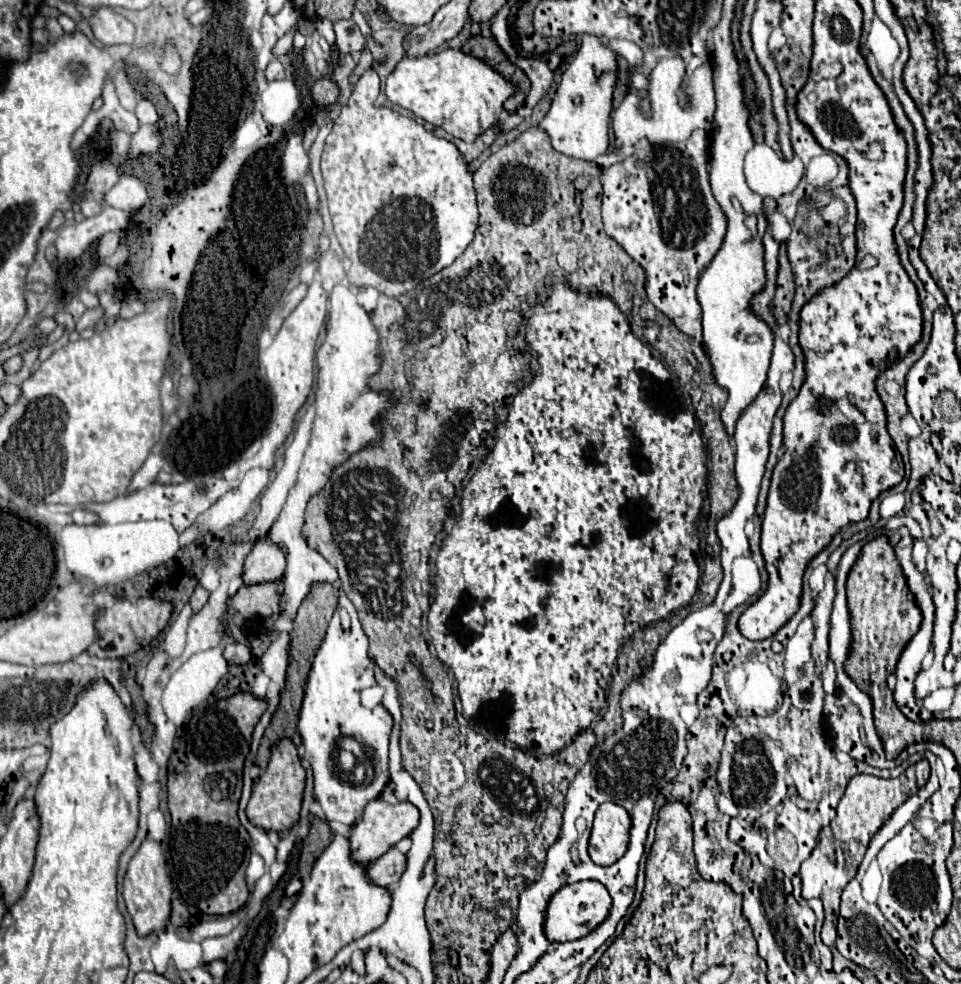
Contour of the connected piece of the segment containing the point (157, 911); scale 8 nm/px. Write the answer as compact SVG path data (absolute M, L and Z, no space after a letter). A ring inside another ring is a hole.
M146 838L138 852L132 856L132 860L128 862L128 870L124 876L124 902L128 908L128 914L132 916L132 922L136 926L136 932L140 936L146 936L148 932L160 930L168 924L170 918L170 894L172 894L172 884L166 872L166 861L163 848L160 842Z

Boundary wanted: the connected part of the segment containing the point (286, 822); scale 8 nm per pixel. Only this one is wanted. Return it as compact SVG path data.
M282 738L272 746L272 756L268 762L266 772L254 782L252 786L252 796L246 808L246 816L254 826L260 826L264 830L288 830L298 822L300 816L300 802L302 802L302 792L304 792L304 780L306 772L300 764L296 746L292 744L290 738Z

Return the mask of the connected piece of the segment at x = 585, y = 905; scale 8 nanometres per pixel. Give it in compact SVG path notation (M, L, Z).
M584 880L576 884L566 884L560 888L556 894L552 894L548 906L546 906L546 916L544 916L544 936L550 942L568 942L568 940L578 940L592 932L596 924L604 922L608 912L610 912L610 896L608 890L594 880Z

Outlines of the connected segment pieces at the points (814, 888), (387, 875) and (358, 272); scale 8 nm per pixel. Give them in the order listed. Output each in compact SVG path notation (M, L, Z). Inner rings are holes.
M912 765L906 769L904 774L898 778L876 778L876 776L866 776L858 774L848 782L848 788L836 808L836 832L832 828L824 828L820 832L820 842L810 854L808 860L804 860L800 868L800 878L802 878L802 898L820 898L824 902L824 926L822 926L822 942L824 934L836 934L836 920L838 920L838 908L840 908L840 894L844 886L854 878L858 864L868 848L868 842L876 834L876 828L892 814L892 808L898 808L908 796L916 794L926 783L922 769L918 765ZM824 848L826 850L824 854Z
M390 848L384 856L372 862L366 872L370 882L382 888L390 888L392 884L396 884L396 880L400 880L404 868L406 868L406 854L402 854L398 848Z
M368 70L356 82L348 104L342 108L334 130L326 138L322 176L334 232L350 260L346 270L350 284L358 288L374 286L382 294L398 298L416 288L422 280L450 266L466 250L478 228L478 206L472 174L458 148L444 138L436 138L422 126L424 120L398 104L390 102L390 106L376 108L374 88L378 88L378 80L378 74ZM362 82L374 82L374 88L368 90L368 84L362 86Z

